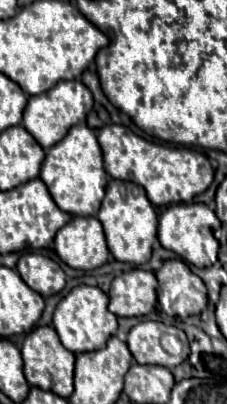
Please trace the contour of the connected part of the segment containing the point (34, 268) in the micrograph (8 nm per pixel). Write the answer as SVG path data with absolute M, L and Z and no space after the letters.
M24 253L18 259L16 271L20 273L20 277L24 279L24 283L28 283L28 287L32 287L34 291L38 291L44 297L50 297L58 291L64 289L64 271L62 267L52 261L50 257L44 257L40 253Z

